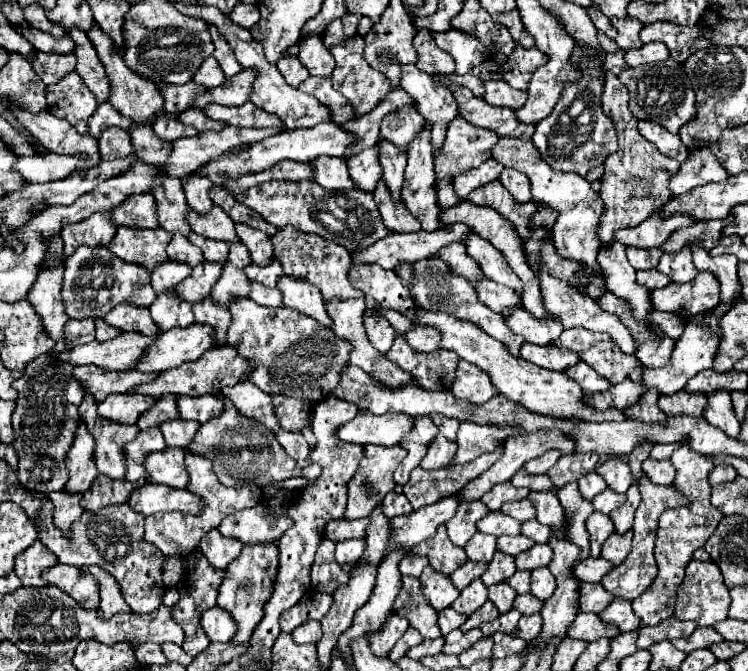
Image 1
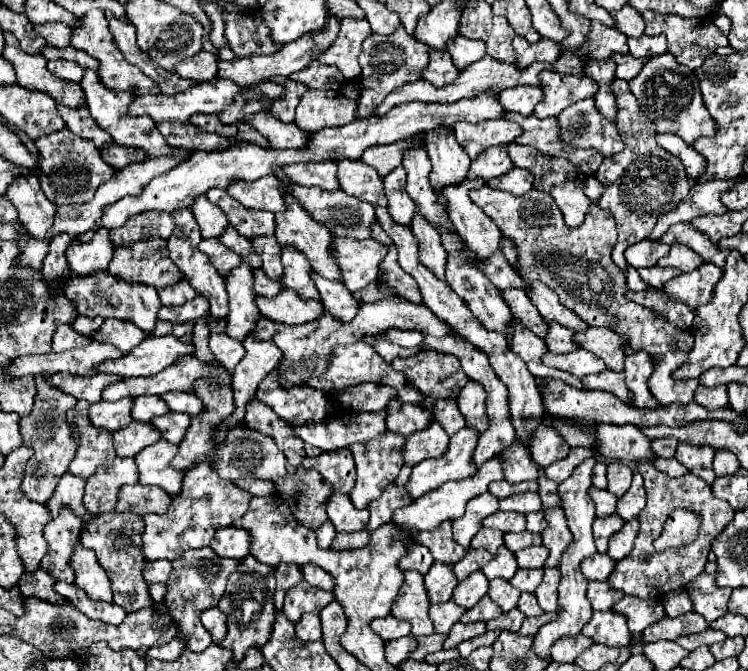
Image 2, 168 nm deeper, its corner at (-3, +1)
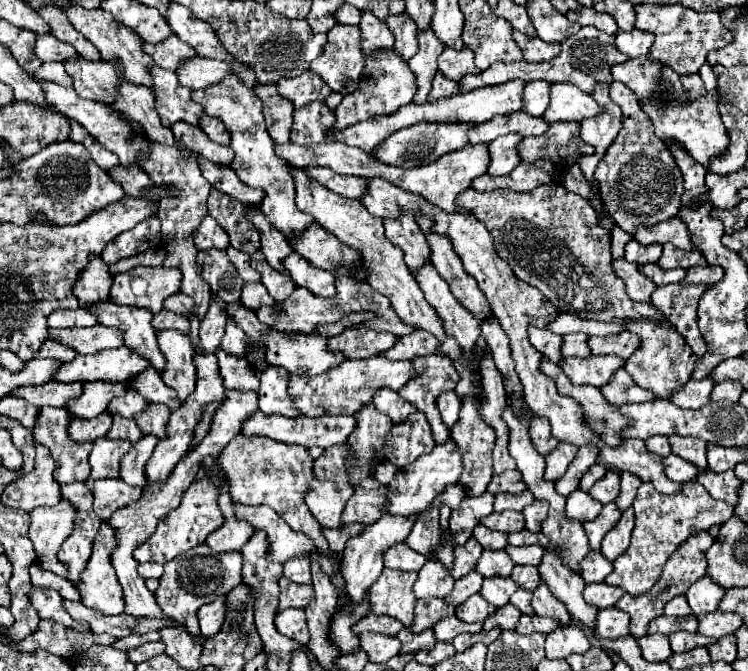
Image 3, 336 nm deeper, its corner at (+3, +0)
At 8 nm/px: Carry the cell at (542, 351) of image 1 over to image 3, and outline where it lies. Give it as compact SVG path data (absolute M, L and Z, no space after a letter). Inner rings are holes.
M600 355L600 357L586 357L586 359L562 357L560 361L562 371L574 385L594 385L594 387L604 385L612 377L612 373L622 365L624 359L614 355Z

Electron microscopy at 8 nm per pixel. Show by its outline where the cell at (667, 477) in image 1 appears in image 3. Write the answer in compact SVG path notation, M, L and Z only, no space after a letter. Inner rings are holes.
M676 455L664 457L662 463L664 463L664 473L670 481L684 483L684 481L690 481L698 475L698 469L694 465L690 465L688 461L684 461L682 457L676 457Z

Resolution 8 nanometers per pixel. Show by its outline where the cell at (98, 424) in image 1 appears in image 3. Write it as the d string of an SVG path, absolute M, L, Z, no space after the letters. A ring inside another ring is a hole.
M44 407L40 409L40 419L34 427L34 439L46 445L52 457L58 461L58 469L54 471L54 479L60 485L86 481L90 475L88 455L92 451L92 441L72 441L68 437L68 425L72 417L64 407Z

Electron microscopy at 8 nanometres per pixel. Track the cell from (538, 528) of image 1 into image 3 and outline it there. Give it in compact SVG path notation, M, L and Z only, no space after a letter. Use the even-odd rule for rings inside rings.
M534 501L532 505L528 505L528 507L522 511L522 515L526 517L526 529L532 531L532 533L538 533L542 521L546 519L546 513L548 513L548 503Z

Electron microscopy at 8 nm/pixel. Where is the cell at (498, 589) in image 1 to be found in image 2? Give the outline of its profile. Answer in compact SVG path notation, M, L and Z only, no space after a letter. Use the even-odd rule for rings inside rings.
M498 578L498 580L492 580L490 582L488 596L502 608L502 612L510 612L512 608L516 608L516 602L518 602L520 592L508 580Z

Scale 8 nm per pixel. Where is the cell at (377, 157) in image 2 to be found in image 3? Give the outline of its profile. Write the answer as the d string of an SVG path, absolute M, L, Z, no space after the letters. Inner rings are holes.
M422 121L420 125L404 127L400 131L392 133L392 137L382 141L380 147L376 147L372 151L372 155L376 155L378 161L384 161L386 165L400 165L402 169L428 165L428 163L440 159L444 153L452 153L452 151L468 145L466 133L468 133L470 127L472 125L462 123L462 121L460 123L428 123L428 121Z

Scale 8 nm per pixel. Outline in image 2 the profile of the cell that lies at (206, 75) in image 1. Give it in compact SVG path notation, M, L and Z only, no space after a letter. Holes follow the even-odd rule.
M198 52L196 56L184 58L178 64L174 64L174 72L182 78L190 78L196 82L204 82L204 80L212 80L214 72L216 72L216 56L210 52Z

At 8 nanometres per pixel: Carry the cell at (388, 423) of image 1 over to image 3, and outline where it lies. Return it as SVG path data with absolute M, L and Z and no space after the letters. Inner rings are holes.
M256 411L244 425L242 425L242 433L246 437L250 435L260 435L260 437L270 437L274 441L280 441L280 443L296 443L296 445L302 445L306 449L310 447L322 447L322 449L328 449L332 445L342 445L346 443L348 435L352 433L352 429L356 427L356 419L354 417L348 417L348 415L340 415L340 417L334 417L334 415L322 415L322 417L306 417L306 415L300 415L300 417L284 417L284 415L264 415L260 411Z

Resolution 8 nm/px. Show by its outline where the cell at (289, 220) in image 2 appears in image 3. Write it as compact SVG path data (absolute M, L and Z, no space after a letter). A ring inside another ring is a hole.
M226 77L220 85L214 87L206 87L200 91L192 91L192 99L196 103L202 105L204 113L210 117L220 119L226 129L230 131L230 147L234 149L234 161L232 161L232 169L236 171L236 175L252 187L264 189L266 197L260 203L260 211L268 217L268 221L284 233L284 237L292 237L294 233L300 233L300 229L308 229L312 221L312 217L308 217L306 213L300 213L300 209L296 209L296 189L294 189L294 181L292 181L292 173L288 173L288 163L282 161L280 157L276 157L274 153L274 141L272 137L268 137L266 125L264 125L264 115L262 115L262 105L260 99L256 97L256 93L252 89L248 89L248 85L244 85L238 77Z

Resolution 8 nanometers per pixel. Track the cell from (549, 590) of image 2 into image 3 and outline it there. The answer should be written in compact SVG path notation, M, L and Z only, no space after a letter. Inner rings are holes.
M540 583L538 589L532 595L532 607L536 611L536 615L542 617L554 617L560 621L560 625L568 625L570 623L570 615L564 607L564 603L560 603L548 589L548 585Z

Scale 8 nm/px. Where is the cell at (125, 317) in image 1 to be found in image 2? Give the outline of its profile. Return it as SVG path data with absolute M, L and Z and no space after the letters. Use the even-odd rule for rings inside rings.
M104 320L98 332L90 334L90 338L96 342L114 344L120 352L130 352L130 348L136 348L146 338L146 332L124 320Z

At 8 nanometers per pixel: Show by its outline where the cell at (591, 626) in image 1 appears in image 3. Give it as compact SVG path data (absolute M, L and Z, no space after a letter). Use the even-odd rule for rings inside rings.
M616 607L600 609L596 615L594 635L602 639L618 639L628 635L628 615Z

